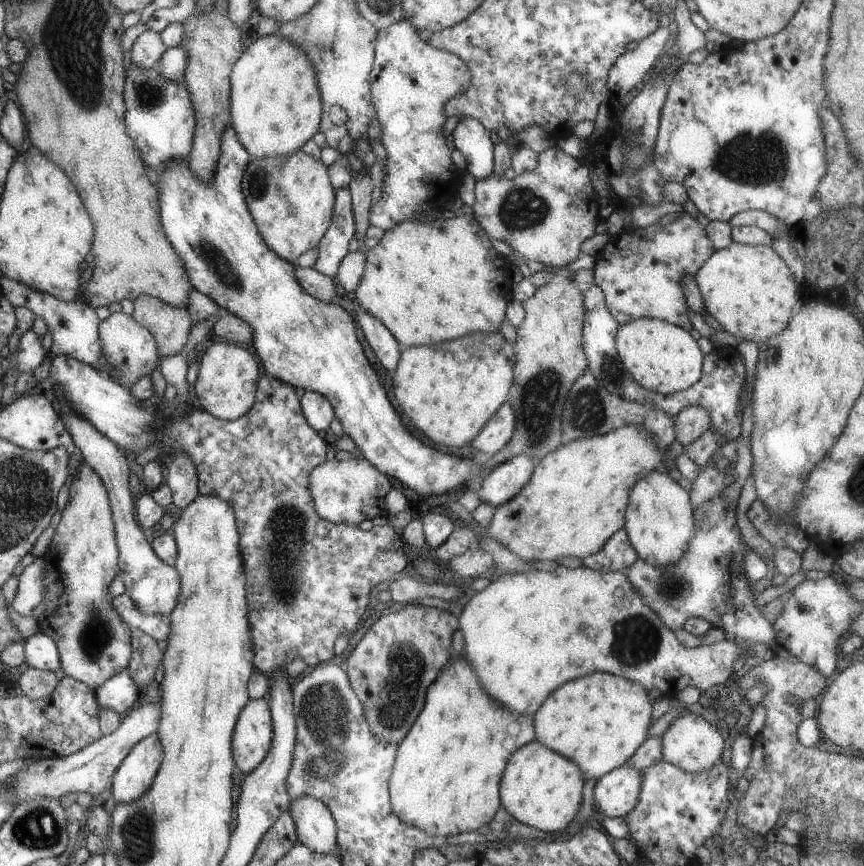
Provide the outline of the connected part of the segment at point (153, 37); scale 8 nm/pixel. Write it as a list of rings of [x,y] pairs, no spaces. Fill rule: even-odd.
[[[147,29],[135,38],[130,49],[131,64],[140,69],[151,69],[156,66],[166,46],[156,32]]]

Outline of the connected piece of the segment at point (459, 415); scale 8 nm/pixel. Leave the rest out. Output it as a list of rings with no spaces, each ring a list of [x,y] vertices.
[[[499,332],[481,334],[479,342],[465,336],[455,342],[441,341],[433,348],[427,345],[402,348],[396,367],[390,373],[393,400],[415,430],[423,432],[434,444],[440,443],[447,448],[469,445],[491,415],[507,400],[513,382],[515,353],[514,343],[507,341]]]

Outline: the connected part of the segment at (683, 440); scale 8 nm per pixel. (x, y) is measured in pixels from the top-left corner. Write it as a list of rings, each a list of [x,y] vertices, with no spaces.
[[[691,405],[674,415],[674,439],[685,448],[692,440],[710,428],[710,416],[706,408]]]

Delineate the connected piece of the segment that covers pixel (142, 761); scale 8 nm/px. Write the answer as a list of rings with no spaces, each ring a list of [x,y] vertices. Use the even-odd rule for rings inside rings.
[[[157,732],[141,738],[115,770],[110,787],[114,803],[133,802],[149,788],[162,760]]]

